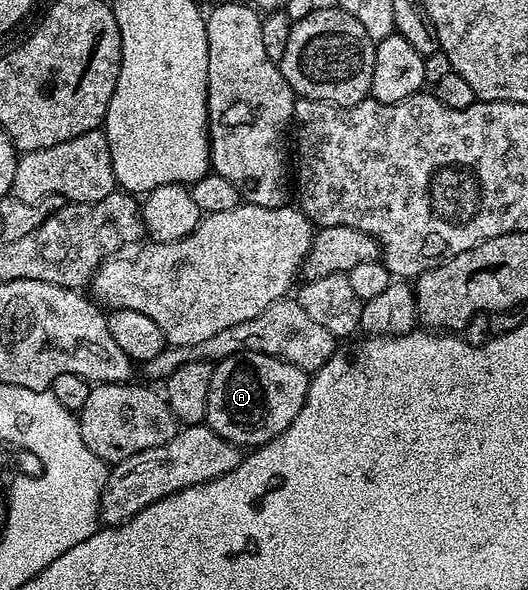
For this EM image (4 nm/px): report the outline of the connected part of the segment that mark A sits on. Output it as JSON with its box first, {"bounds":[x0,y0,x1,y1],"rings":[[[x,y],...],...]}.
{"bounds":[204,352,310,446],"rings":[[[259,352],[226,356],[213,365],[213,370],[204,423],[220,438],[239,446],[267,444],[288,430],[296,414],[300,414],[300,406],[304,406],[310,385],[310,376],[304,370]]]}

